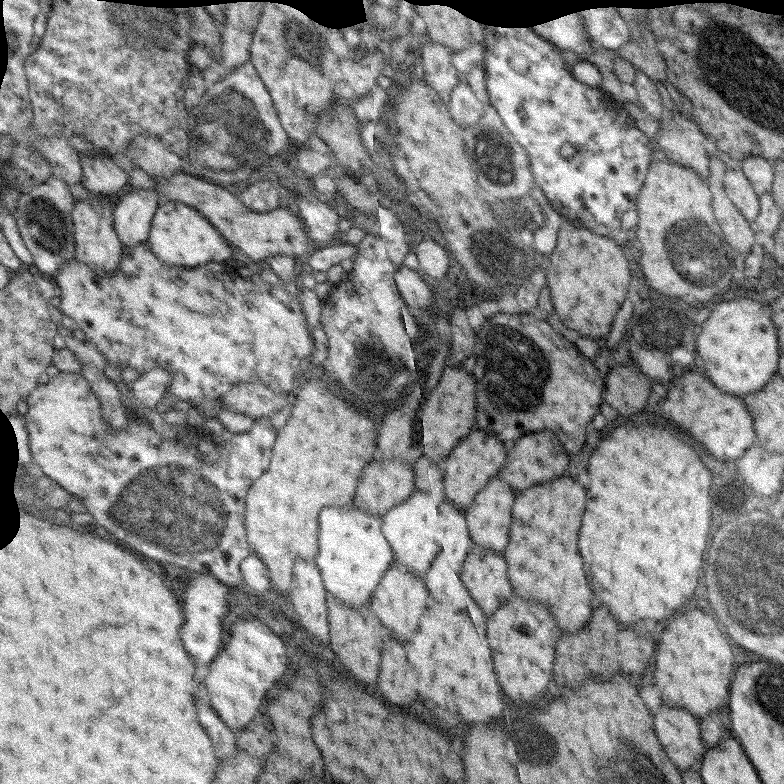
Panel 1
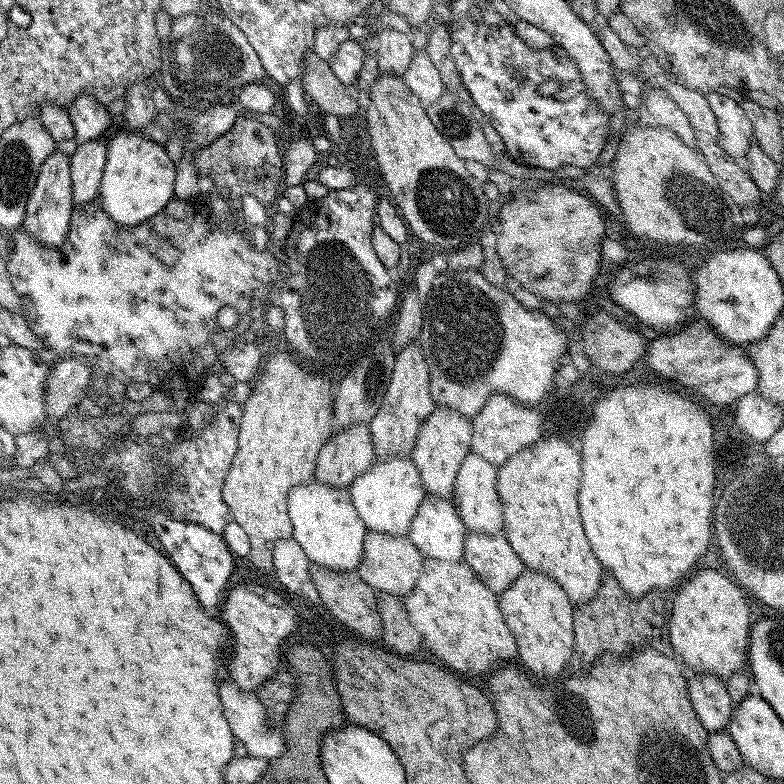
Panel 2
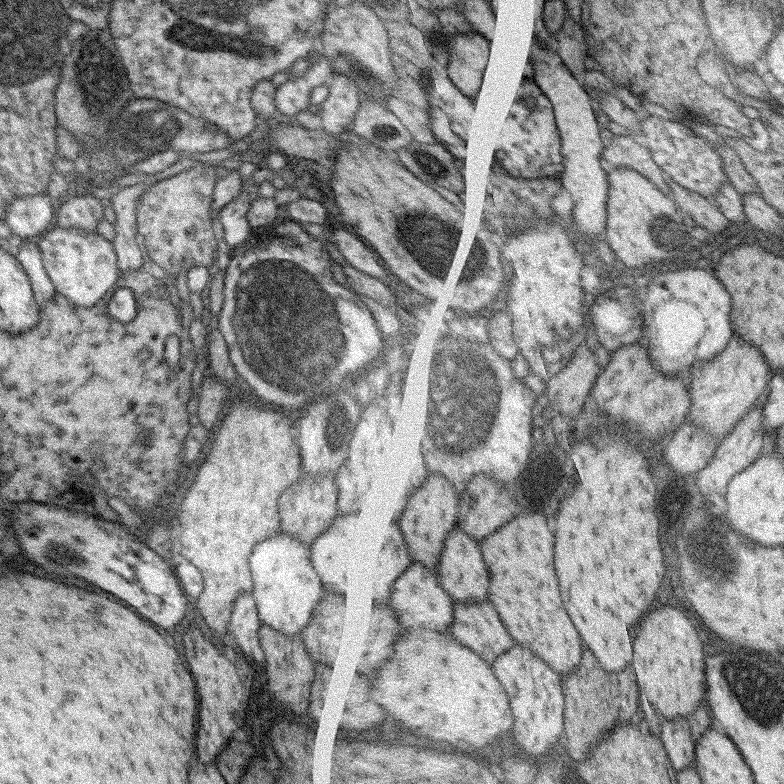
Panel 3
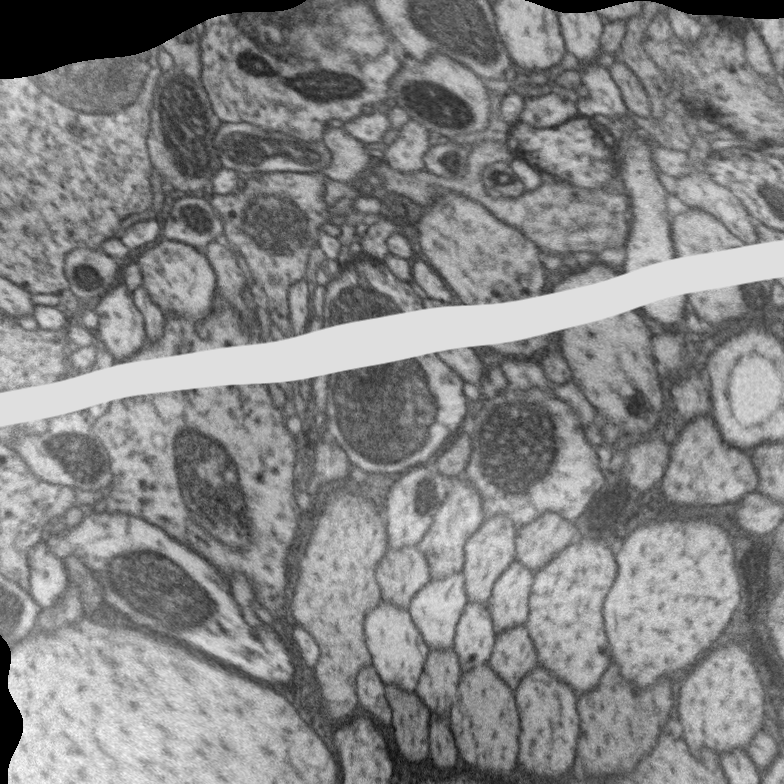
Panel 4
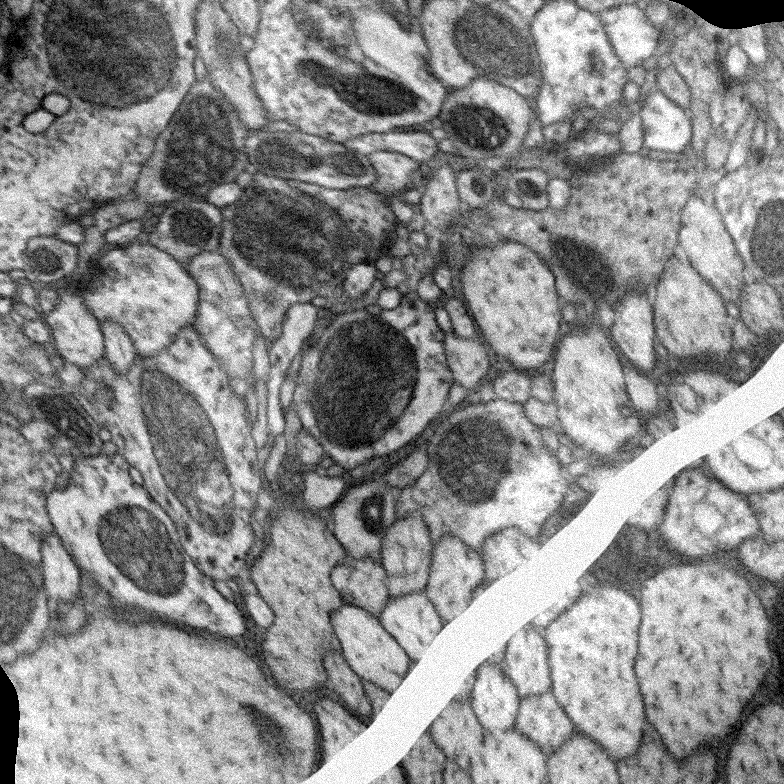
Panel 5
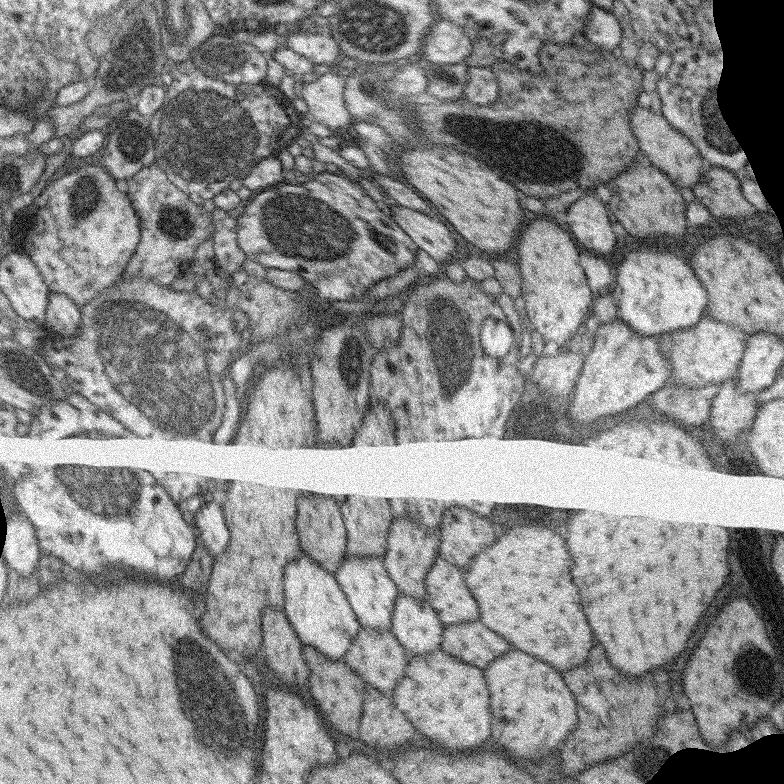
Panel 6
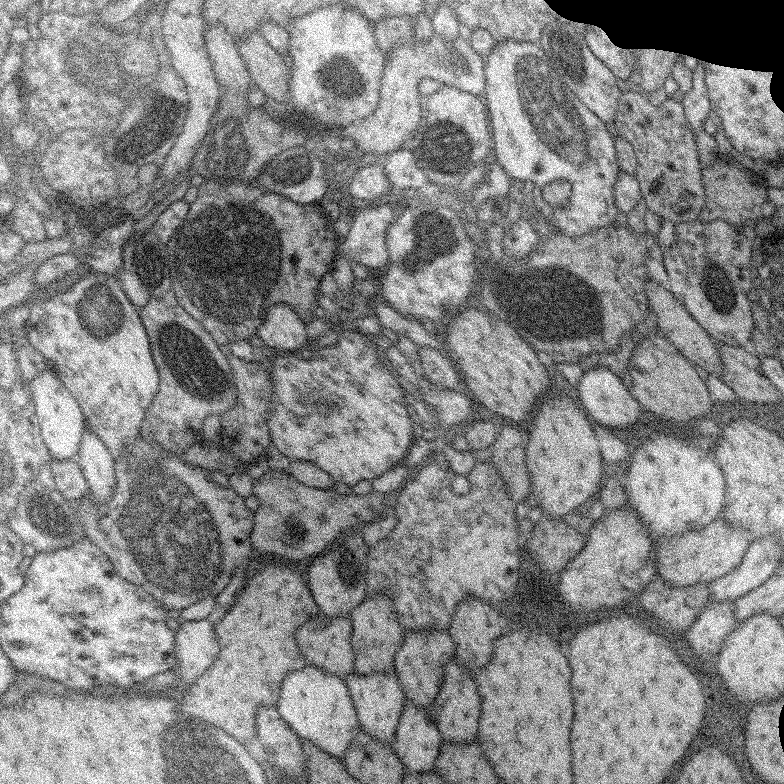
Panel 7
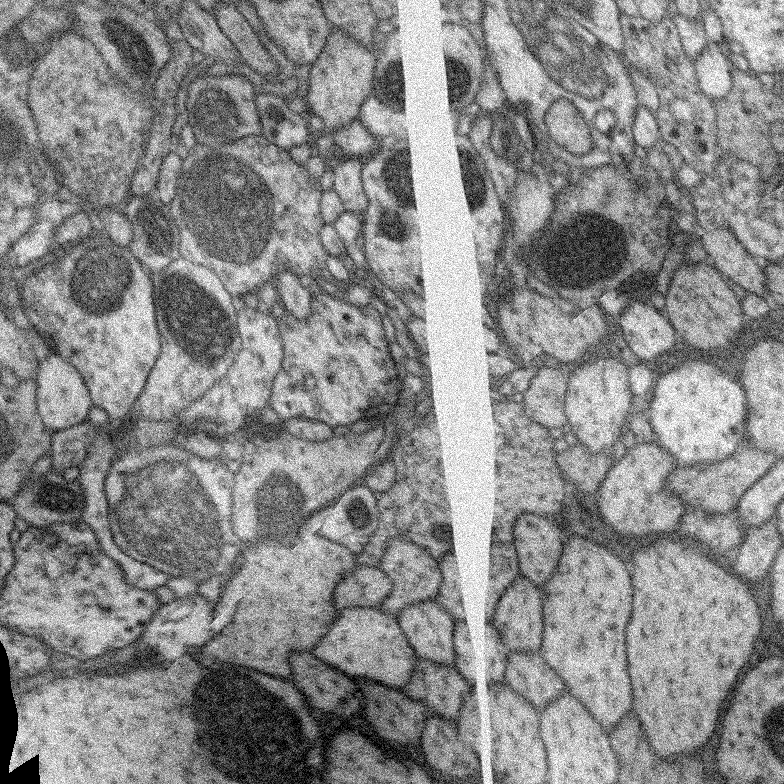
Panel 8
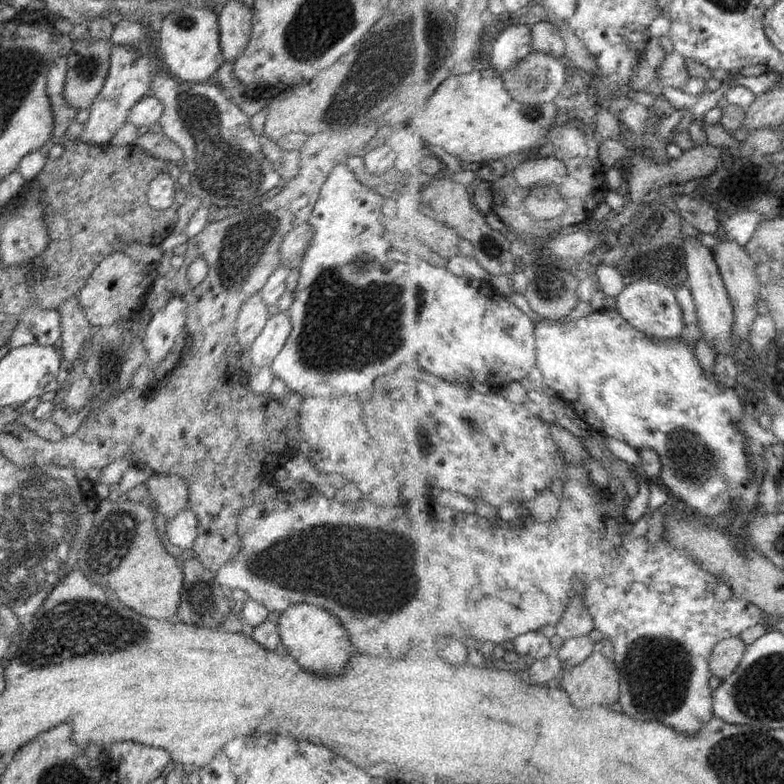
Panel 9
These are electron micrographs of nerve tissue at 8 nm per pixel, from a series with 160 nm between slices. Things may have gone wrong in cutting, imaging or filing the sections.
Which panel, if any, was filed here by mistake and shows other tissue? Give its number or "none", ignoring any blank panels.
9

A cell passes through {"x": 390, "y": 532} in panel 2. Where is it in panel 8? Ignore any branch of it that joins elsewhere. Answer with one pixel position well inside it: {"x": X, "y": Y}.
{"x": 427, "y": 624}

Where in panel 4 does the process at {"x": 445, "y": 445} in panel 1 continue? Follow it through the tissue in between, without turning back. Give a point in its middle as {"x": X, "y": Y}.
{"x": 459, "y": 517}

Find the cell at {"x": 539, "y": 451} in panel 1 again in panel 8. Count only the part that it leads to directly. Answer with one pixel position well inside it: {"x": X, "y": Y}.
{"x": 537, "y": 540}

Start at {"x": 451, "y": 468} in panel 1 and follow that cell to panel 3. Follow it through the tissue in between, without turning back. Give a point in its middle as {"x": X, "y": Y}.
{"x": 431, "y": 513}

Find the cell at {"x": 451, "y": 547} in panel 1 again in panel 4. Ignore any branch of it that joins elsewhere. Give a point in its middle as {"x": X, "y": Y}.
{"x": 473, "y": 635}

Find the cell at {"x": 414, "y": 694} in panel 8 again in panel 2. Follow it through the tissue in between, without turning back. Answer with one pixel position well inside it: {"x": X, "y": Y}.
{"x": 391, "y": 562}

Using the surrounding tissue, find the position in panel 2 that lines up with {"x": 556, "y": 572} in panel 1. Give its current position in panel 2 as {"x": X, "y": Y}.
{"x": 562, "y": 524}

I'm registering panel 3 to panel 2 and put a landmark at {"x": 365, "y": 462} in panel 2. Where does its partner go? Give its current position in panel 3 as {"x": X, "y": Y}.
{"x": 338, "y": 485}

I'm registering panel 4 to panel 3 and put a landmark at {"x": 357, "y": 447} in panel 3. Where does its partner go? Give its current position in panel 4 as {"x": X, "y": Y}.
{"x": 450, "y": 490}

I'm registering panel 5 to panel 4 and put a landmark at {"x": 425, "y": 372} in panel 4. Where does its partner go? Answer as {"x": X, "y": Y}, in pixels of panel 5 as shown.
{"x": 422, "y": 356}

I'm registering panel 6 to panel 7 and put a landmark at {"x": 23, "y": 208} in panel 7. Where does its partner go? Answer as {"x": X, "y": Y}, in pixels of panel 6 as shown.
{"x": 7, "y": 95}

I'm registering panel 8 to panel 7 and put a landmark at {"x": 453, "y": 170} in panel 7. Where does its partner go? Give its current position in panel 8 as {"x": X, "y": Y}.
{"x": 456, "y": 99}

